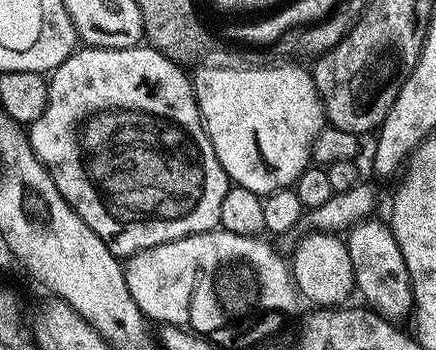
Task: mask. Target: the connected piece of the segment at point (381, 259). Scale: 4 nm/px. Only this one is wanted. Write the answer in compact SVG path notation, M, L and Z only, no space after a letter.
M366 218L360 223L350 228L347 233L347 243L349 246L349 253L351 254L351 266L353 267L353 282L356 291L361 292L361 296L366 305L372 311L384 316L390 322L401 322L405 315L414 311L415 305L413 302L413 285L409 278L409 271L407 270L407 262L403 262L403 254L399 250L399 246L393 238L393 231L388 223L381 224L374 218Z

